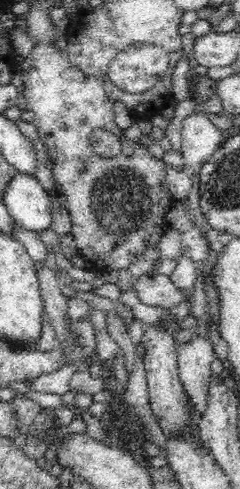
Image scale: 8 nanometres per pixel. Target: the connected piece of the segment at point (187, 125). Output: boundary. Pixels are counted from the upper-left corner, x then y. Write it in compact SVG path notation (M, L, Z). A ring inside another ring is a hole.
M203 110L192 112L182 123L180 152L184 157L186 172L198 175L214 152L222 147L222 131L218 130Z

